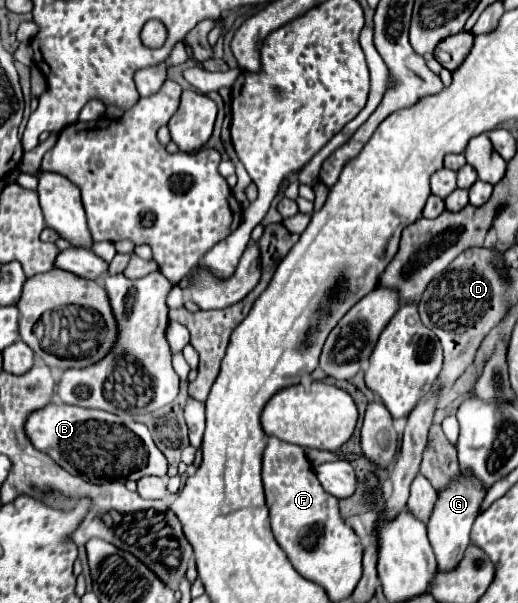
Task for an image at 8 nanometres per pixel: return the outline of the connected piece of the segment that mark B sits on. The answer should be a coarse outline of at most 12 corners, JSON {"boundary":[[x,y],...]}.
{"boundary":[[53,402],[27,436],[93,482],[167,476],[149,428]]}

